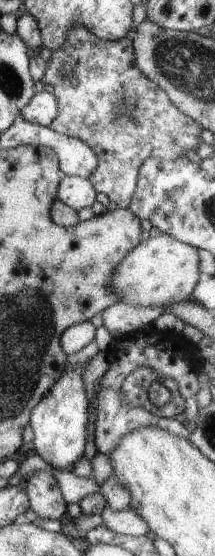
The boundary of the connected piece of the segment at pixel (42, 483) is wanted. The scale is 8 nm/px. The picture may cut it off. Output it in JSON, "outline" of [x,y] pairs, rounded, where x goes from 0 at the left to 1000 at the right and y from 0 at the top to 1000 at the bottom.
{"outline":[[[242,845],[167,849],[116,871],[135,914],[163,921],[177,935],[288,933],[312,919],[312,905]]]}

